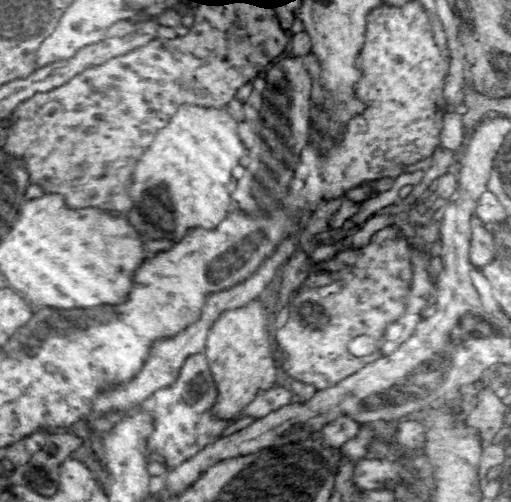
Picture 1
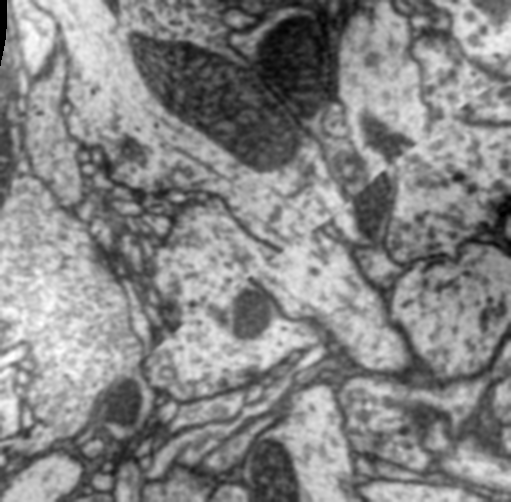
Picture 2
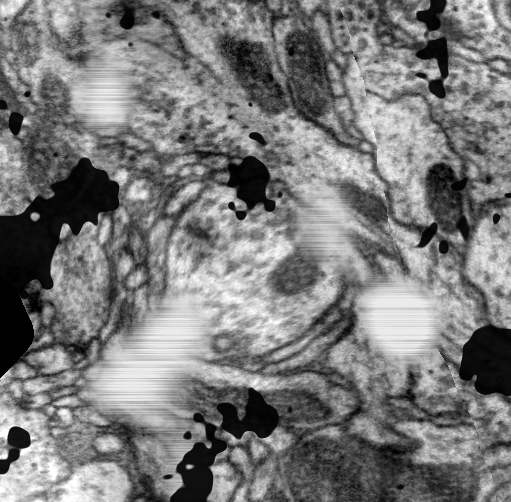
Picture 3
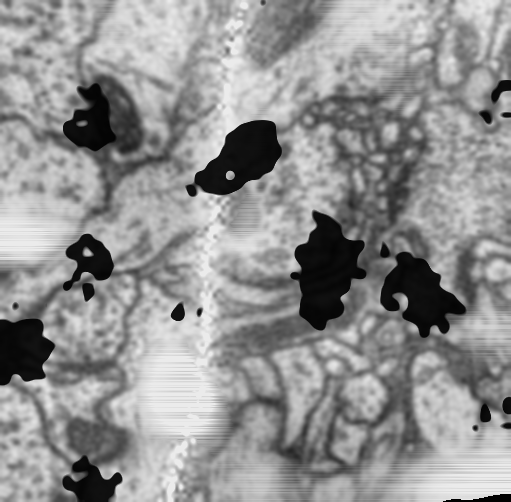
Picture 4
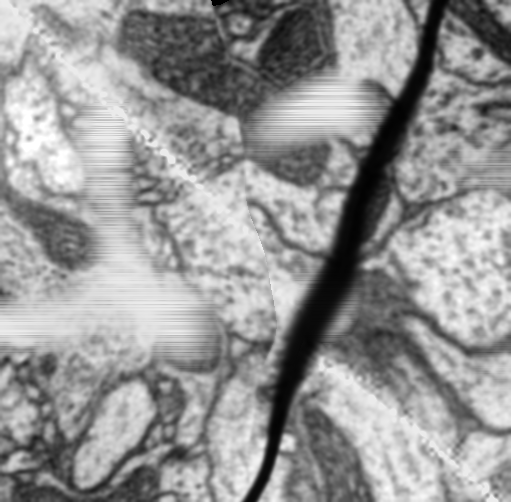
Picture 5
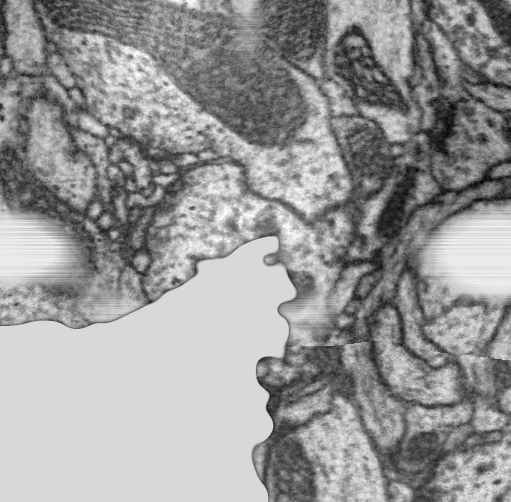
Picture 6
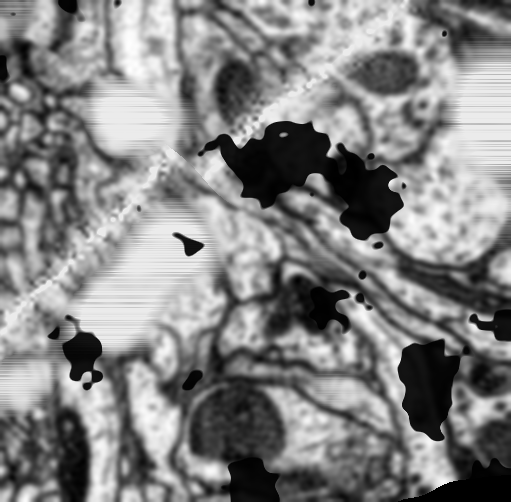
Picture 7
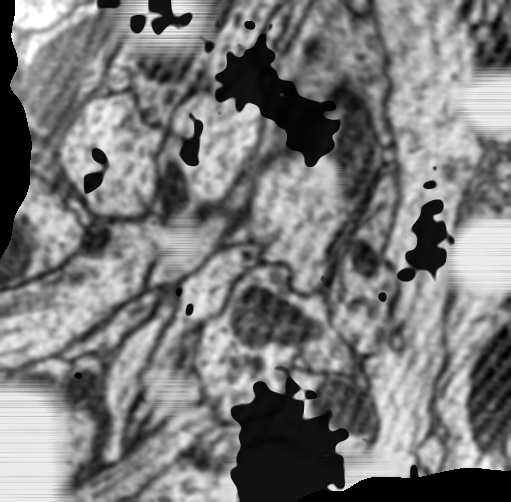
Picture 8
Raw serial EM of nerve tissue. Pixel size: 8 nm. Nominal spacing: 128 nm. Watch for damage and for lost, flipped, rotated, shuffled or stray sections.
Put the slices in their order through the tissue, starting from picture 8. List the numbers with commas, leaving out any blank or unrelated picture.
8, 7, 1, 3, 4, 2, 5, 6

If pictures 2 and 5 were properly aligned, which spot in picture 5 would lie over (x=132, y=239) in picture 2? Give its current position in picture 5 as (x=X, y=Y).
(x=136, y=196)

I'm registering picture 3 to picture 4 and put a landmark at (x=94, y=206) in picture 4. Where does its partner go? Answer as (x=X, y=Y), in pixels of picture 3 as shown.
(x=481, y=290)

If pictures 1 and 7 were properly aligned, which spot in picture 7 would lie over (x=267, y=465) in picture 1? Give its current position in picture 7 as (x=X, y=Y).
(x=251, y=410)

